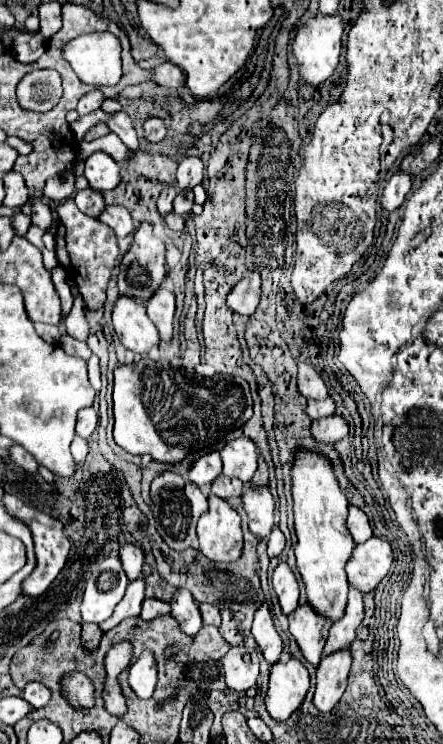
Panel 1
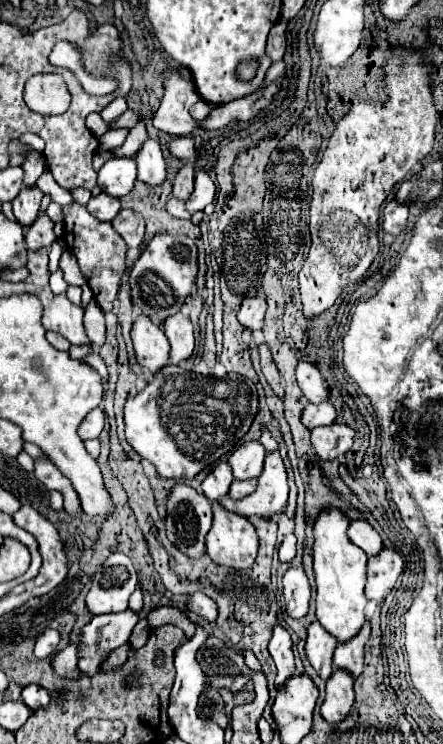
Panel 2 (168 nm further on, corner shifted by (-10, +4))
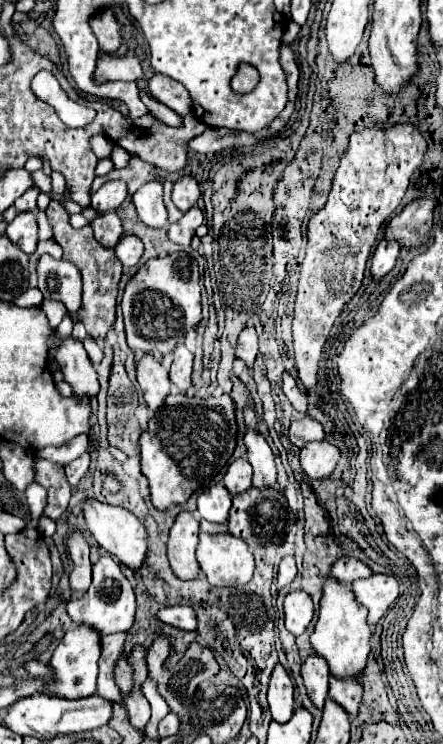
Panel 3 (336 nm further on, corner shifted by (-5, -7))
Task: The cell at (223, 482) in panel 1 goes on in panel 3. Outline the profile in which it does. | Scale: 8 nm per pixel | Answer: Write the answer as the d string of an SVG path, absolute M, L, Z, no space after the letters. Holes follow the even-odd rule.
M251 487L249 491L239 493L239 495L233 497L233 507L229 511L229 533L239 535L249 545L281 543L281 541L285 541L293 523L295 523L295 519L289 511L287 499L279 491L279 487L273 487L273 489L255 489L255 487Z

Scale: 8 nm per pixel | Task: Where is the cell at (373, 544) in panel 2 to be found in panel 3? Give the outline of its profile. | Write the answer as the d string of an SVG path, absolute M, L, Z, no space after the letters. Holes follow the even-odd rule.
M343 555L339 557L335 563L333 563L333 569L331 569L333 577L345 581L345 583L351 583L355 579L361 579L361 577L369 577L373 571L359 559L351 557L351 555Z

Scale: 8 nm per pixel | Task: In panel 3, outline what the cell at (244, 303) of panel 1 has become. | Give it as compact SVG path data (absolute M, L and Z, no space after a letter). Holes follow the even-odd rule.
M247 325L247 327L241 331L239 341L237 341L237 357L243 359L243 361L247 363L247 367L253 367L257 349L259 349L259 343L257 343L255 327L253 327L253 325Z

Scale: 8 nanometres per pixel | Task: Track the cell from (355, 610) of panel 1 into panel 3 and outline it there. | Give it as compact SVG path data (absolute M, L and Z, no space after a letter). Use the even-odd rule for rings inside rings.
M331 677L329 679L329 697L333 701L337 701L353 717L357 715L361 693L363 693L363 687L355 677L351 677L351 679Z

